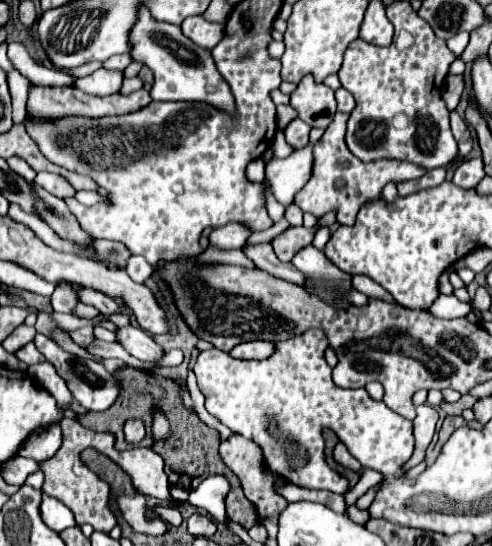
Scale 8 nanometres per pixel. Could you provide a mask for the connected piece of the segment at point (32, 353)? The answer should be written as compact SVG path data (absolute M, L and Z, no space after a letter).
M28 343L24 349L20 349L20 351L16 353L16 357L18 357L20 361L28 363L28 365L34 365L34 363L42 363L42 361L44 361L44 355L38 353L38 349L36 349L34 343Z

